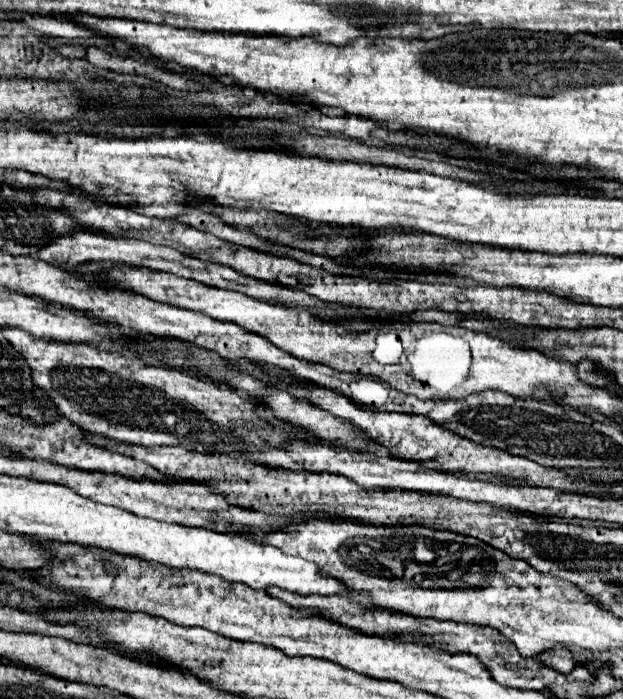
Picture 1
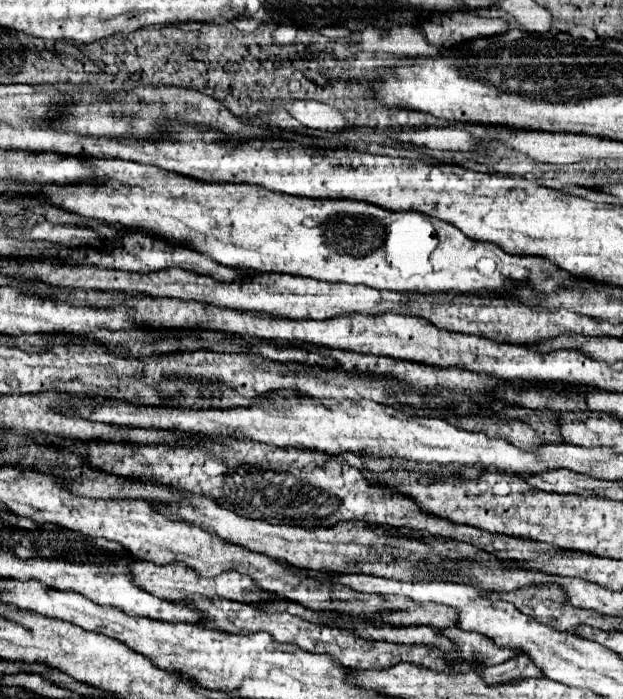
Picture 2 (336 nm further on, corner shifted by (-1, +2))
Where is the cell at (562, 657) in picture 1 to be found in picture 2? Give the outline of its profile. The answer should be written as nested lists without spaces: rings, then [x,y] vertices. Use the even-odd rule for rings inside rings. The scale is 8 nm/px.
[[[516,654],[502,664],[482,668],[482,676],[486,682],[502,682],[502,678],[542,678],[542,670],[526,654]]]

